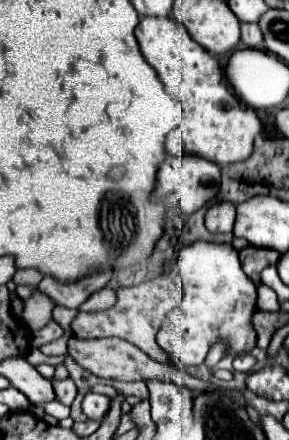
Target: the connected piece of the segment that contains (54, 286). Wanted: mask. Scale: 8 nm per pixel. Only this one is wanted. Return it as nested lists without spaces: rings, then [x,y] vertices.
[[[104,271],[104,273],[90,275],[86,279],[80,279],[80,281],[72,283],[72,285],[58,283],[52,277],[44,277],[40,281],[38,289],[46,297],[50,297],[54,301],[54,305],[62,305],[62,307],[68,307],[68,309],[78,309],[92,293],[104,289],[108,285],[110,277],[112,277],[112,273]]]

